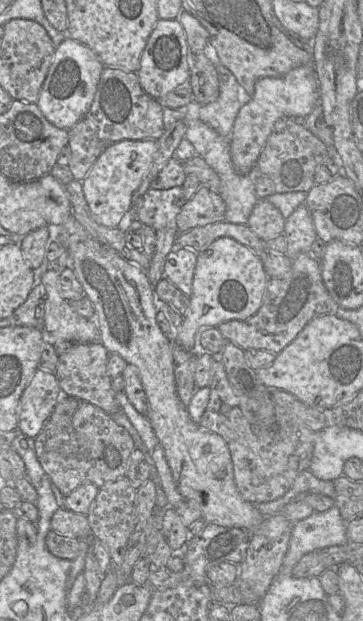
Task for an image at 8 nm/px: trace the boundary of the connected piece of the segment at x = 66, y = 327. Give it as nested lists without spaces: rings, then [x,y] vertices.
[[[48,269],[41,276],[41,286],[44,291],[44,322],[45,342],[51,343],[60,354],[71,344],[100,343],[100,331],[95,320],[80,316],[60,294],[59,273]]]

